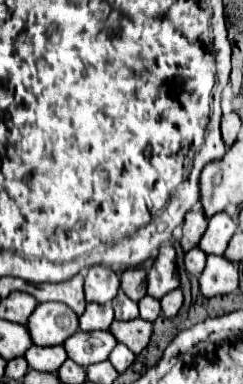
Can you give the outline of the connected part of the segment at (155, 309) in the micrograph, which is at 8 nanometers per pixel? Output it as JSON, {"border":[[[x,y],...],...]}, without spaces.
{"border":[[[145,296],[141,298],[139,302],[139,316],[147,322],[155,322],[155,318],[161,314],[161,306],[159,306],[159,300],[151,298],[151,296]]]}

